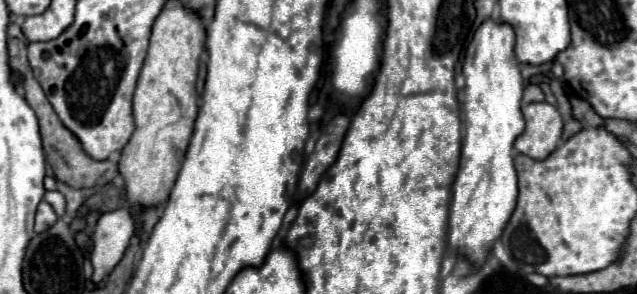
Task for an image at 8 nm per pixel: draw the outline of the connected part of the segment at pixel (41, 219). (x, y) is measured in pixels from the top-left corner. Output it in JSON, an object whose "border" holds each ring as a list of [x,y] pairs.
{"border":[[[42,200],[40,204],[38,204],[38,212],[36,212],[36,232],[44,232],[44,230],[48,230],[48,226],[52,226],[54,222],[58,220],[58,216],[56,216],[56,212],[52,210],[52,206],[46,202],[46,200]]]}

